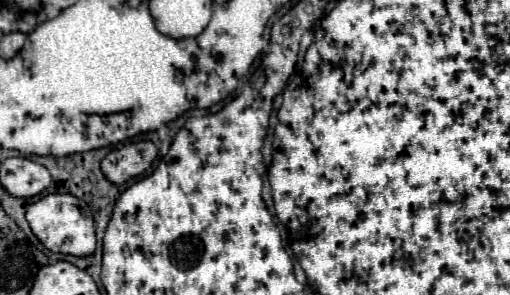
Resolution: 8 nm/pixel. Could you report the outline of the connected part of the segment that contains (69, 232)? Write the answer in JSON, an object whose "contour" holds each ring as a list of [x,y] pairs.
{"contour":[[[52,193],[42,197],[40,201],[32,203],[26,211],[26,219],[30,223],[32,233],[42,241],[42,245],[54,253],[64,253],[64,255],[76,255],[76,257],[86,257],[94,253],[96,247],[96,235],[94,235],[94,221],[90,211],[82,213],[80,211],[80,199],[74,195],[60,195]]]}

